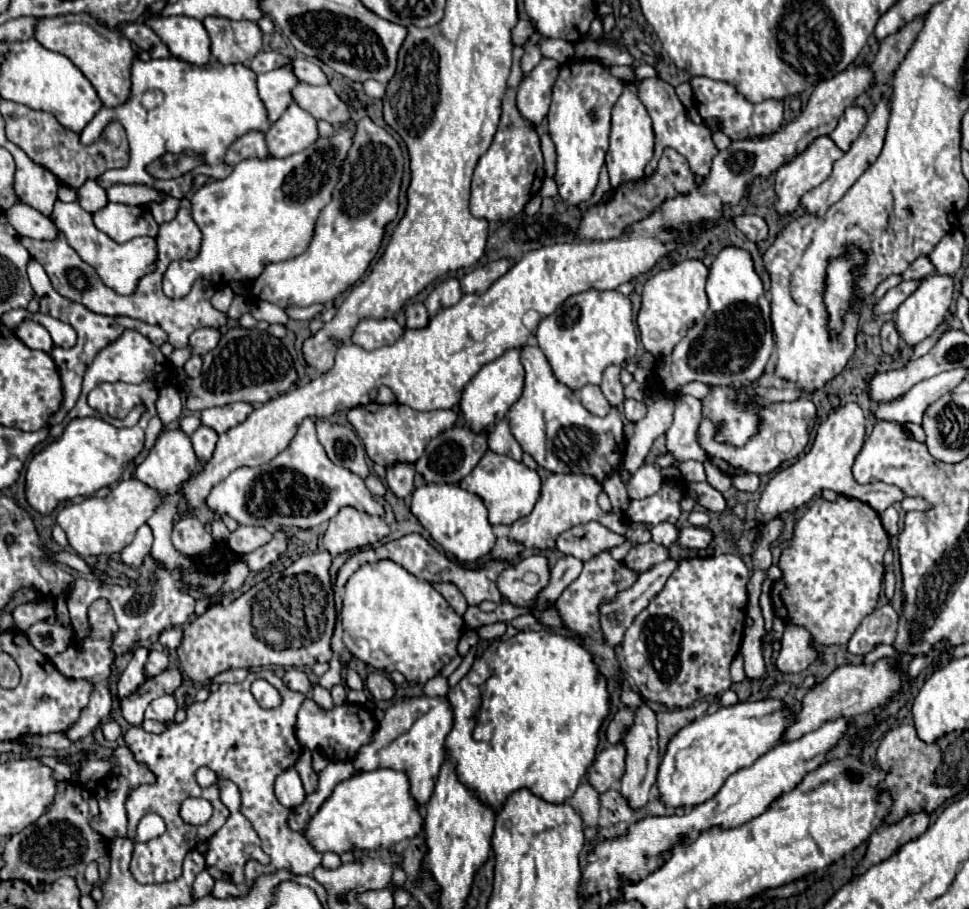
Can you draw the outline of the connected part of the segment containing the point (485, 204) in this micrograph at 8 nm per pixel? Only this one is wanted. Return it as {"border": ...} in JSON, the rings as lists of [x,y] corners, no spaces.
{"border":[[[508,89],[502,99],[502,117],[494,143],[480,157],[470,195],[470,213],[486,221],[506,221],[518,215],[530,197],[538,194],[544,179],[544,158],[536,129],[525,120],[516,107],[516,91]]]}

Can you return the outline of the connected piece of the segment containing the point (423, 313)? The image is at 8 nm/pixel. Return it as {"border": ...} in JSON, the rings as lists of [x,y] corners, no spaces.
{"border":[[[414,303],[414,305],[408,305],[406,307],[406,327],[426,327],[430,321],[428,317],[428,311],[422,303]]]}

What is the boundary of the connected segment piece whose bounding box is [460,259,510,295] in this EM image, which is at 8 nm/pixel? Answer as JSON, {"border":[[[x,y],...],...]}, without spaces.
{"border":[[[498,259],[498,261],[492,261],[492,263],[486,263],[484,267],[480,269],[474,269],[470,271],[468,275],[464,275],[460,279],[460,287],[464,287],[462,293],[484,293],[496,279],[500,279],[510,267],[510,261],[508,259]]]}

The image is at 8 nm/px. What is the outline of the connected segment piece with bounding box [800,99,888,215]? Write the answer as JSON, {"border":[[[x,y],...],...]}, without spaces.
{"border":[[[888,99],[880,101],[880,103],[876,105],[876,109],[870,113],[868,123],[866,123],[864,131],[860,133],[860,137],[852,143],[852,147],[844,153],[844,157],[834,163],[832,175],[830,175],[824,183],[820,183],[818,187],[814,187],[814,189],[810,189],[806,195],[802,195],[800,207],[804,207],[806,213],[810,213],[810,215],[824,215],[824,213],[828,211],[828,207],[832,207],[832,205],[854,185],[854,181],[878,159],[878,155],[880,155],[880,151],[882,151],[882,145],[884,145],[886,125],[888,125]]]}

